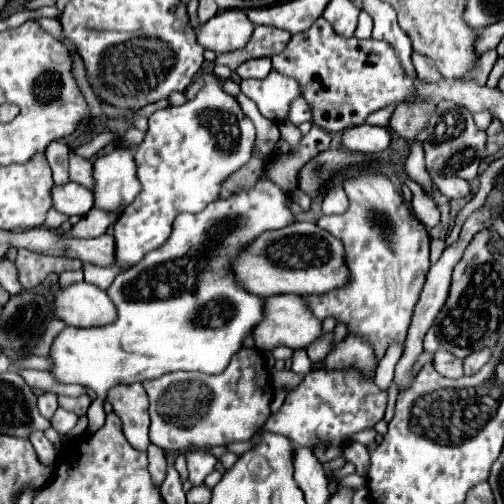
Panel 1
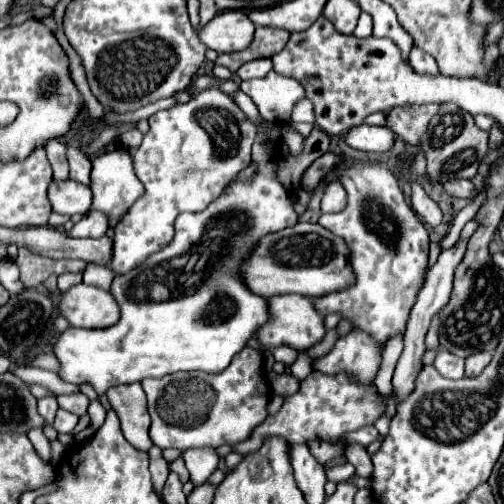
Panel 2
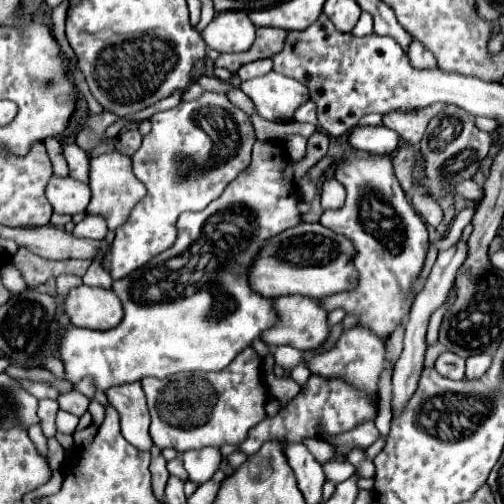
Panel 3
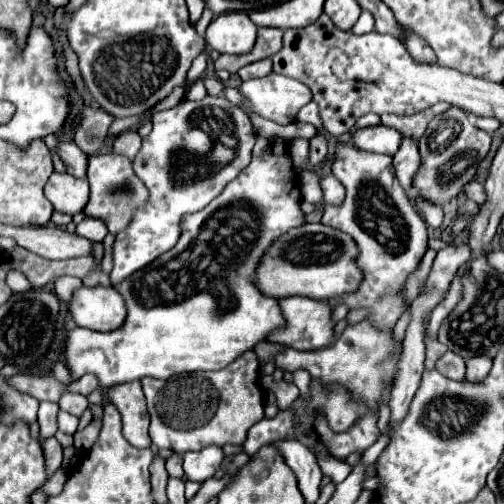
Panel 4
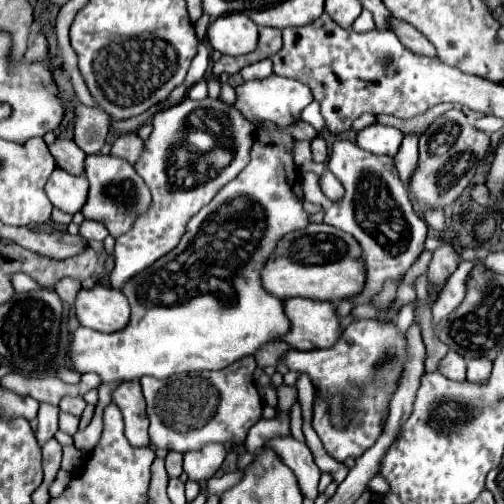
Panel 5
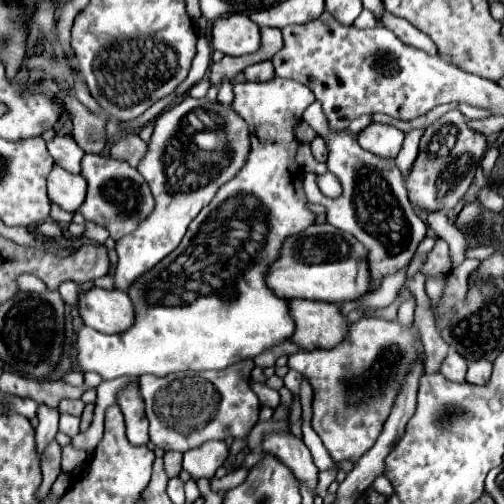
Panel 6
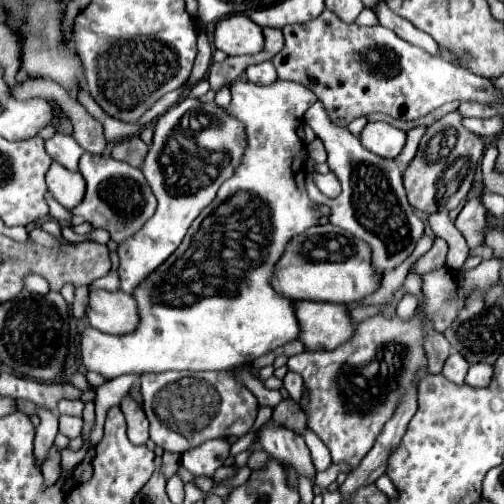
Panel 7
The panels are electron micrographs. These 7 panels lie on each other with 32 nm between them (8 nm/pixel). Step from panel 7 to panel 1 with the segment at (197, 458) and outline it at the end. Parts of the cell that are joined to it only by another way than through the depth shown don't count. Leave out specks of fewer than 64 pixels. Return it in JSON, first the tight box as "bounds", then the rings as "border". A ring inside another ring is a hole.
{"bounds":[186,450,218,486],"border":[[[188,450],[186,452],[186,464],[190,472],[190,482],[194,486],[204,484],[204,478],[214,470],[218,458],[210,454],[210,450]]]}

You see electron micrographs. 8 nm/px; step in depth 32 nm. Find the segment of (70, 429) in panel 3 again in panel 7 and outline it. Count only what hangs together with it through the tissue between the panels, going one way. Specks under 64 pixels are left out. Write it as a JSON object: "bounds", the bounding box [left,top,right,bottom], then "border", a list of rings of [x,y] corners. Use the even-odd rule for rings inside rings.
{"bounds":[60,416,84,440],"border":[[[60,416],[60,432],[64,436],[68,436],[70,440],[82,436],[82,424],[84,424],[82,418],[76,418],[76,416]]]}

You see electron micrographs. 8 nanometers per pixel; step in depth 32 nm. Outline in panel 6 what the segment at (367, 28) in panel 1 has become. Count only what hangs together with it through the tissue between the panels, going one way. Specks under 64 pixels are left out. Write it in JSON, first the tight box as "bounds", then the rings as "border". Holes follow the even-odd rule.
{"bounds":[354,9,377,29],"border":[[[363,9],[361,14],[354,22],[354,26],[356,28],[364,29],[364,28],[373,28],[377,25],[377,21],[373,13],[367,9]]]}

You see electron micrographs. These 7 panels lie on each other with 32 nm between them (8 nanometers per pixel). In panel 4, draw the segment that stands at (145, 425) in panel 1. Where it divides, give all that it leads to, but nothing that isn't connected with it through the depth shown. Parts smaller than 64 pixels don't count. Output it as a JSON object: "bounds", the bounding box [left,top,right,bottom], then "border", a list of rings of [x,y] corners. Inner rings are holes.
{"bounds":[108,382,150,448],"border":[[[140,382],[120,384],[108,390],[110,402],[120,410],[122,424],[124,424],[124,438],[136,448],[150,448],[148,436],[148,412],[146,412],[146,398],[142,392]]]}

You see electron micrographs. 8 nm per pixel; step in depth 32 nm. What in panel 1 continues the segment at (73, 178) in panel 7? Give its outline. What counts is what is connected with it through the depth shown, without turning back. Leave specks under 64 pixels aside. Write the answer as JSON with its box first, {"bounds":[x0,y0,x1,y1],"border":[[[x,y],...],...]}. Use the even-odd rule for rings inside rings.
{"bounds":[50,182,94,216],"border":[[[66,182],[66,184],[60,184],[60,186],[52,186],[52,192],[50,192],[50,198],[52,198],[52,206],[60,212],[60,214],[66,214],[66,216],[84,216],[92,204],[94,204],[94,194],[84,188],[82,184],[76,184],[76,182]]]}

